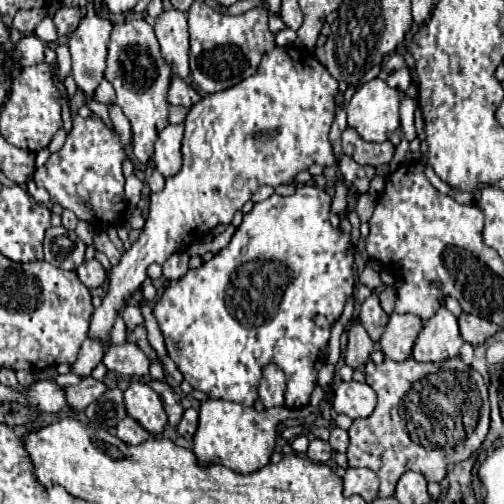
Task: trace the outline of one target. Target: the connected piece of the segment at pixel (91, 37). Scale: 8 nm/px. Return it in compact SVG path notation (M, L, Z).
M100 14L84 16L78 30L70 38L72 78L86 96L94 96L104 78L106 46L112 32L112 22Z

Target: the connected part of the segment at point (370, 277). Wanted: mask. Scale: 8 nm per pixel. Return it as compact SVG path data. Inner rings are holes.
M368 266L362 270L362 273L359 276L359 282L371 290L382 285L380 273L376 272L376 270L372 270L372 268L368 268Z

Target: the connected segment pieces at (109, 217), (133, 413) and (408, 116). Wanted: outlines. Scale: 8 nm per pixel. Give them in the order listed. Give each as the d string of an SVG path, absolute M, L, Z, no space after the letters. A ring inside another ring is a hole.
M72 116L72 130L68 132L64 146L50 154L42 168L36 168L34 182L48 190L52 202L72 210L78 220L88 222L96 230L108 230L122 222L128 208L122 174L122 162L126 158L128 154L116 128L106 128L98 116Z
M134 378L124 392L124 406L130 418L134 418L146 432L162 434L168 418L162 408L160 396L142 380Z
M402 94L400 120L402 120L402 130L404 130L404 138L406 140L414 140L416 138L416 130L414 130L414 110L416 110L416 100L412 100L410 96Z

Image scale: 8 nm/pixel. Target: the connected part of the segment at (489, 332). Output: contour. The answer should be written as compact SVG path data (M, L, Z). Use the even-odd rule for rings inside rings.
M466 312L458 318L458 322L460 322L460 336L462 336L462 340L472 344L472 346L484 344L490 336L494 336L500 330L490 320L484 320L484 318L466 314Z

